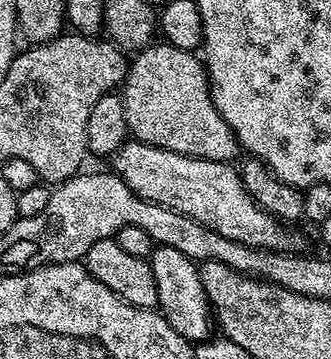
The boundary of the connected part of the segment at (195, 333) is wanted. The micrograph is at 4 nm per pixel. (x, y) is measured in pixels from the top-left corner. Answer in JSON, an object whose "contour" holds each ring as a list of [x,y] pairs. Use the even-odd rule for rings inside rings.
{"contour":[[[155,245],[154,253],[148,261],[152,268],[152,276],[156,276],[157,309],[162,317],[166,318],[170,327],[187,342],[205,342],[211,337],[210,329],[215,329],[216,318],[204,292],[204,284],[200,280],[199,263],[184,256],[184,252],[176,252],[176,248],[159,245]]]}

